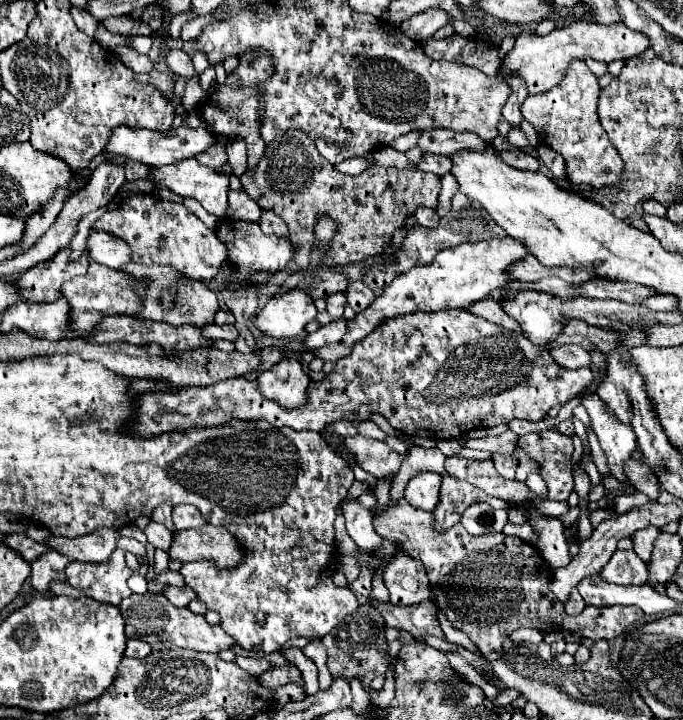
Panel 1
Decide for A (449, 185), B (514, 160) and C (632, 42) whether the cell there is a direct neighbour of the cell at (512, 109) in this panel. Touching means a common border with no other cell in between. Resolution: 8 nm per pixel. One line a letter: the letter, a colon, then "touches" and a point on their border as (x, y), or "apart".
A: apart
B: apart
C: touches (523, 83)

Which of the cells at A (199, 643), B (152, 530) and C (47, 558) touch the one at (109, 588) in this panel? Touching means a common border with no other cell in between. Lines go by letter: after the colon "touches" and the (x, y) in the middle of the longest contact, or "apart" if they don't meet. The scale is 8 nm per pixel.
A: touches (125, 598)
B: apart
C: touches (59, 580)

